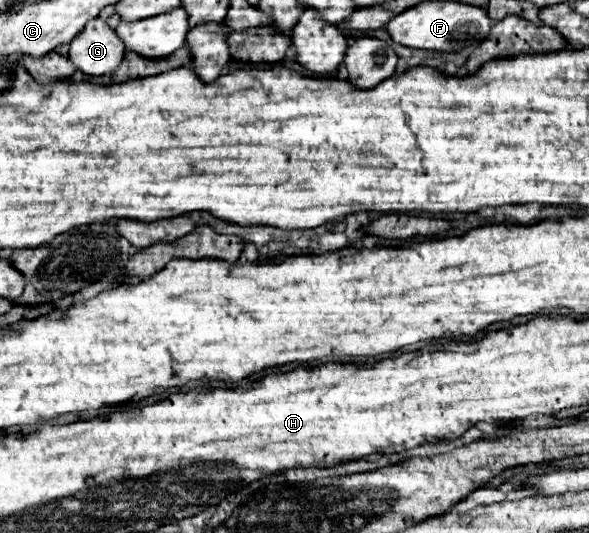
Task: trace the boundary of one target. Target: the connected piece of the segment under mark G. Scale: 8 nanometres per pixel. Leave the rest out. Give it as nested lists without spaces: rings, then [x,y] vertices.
[[[96,17],[96,19],[88,21],[84,31],[72,39],[68,55],[70,55],[70,61],[74,63],[76,69],[80,69],[88,75],[106,75],[106,73],[112,73],[122,63],[124,53],[126,53],[126,47],[120,41],[120,37],[116,35],[116,31],[104,19]]]

